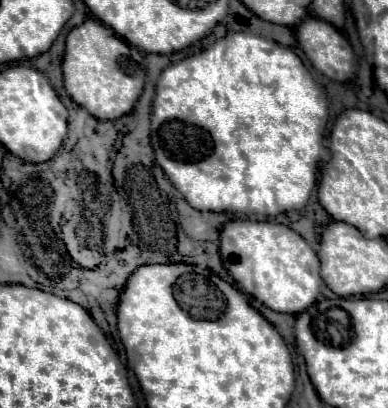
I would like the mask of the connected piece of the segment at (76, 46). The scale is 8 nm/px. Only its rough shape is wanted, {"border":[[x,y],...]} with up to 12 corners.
{"border":[[95,19],[71,29],[63,81],[101,121],[129,113],[143,53]]}

